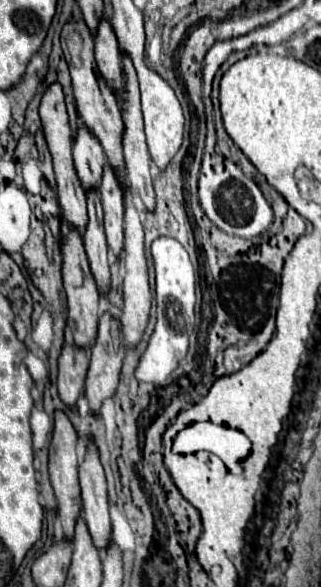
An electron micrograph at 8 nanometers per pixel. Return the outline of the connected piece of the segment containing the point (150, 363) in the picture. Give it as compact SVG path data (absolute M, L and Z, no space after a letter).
M158 236L152 242L150 250L152 250L152 260L156 270L156 324L146 350L138 360L134 376L140 382L160 384L170 376L170 372L178 366L178 362L186 356L188 350L188 336L194 330L196 274L186 248L178 240L170 236Z

